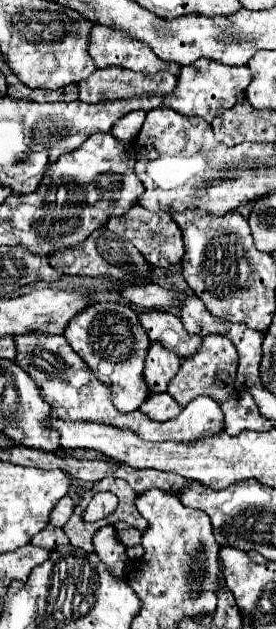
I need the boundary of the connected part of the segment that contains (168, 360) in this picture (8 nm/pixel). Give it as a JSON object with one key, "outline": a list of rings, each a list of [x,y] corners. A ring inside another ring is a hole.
{"outline":[[[151,343],[151,349],[147,353],[147,363],[145,363],[145,381],[149,383],[151,393],[165,393],[169,383],[173,381],[173,375],[177,373],[177,367],[181,365],[181,359],[161,347],[159,343]]]}

